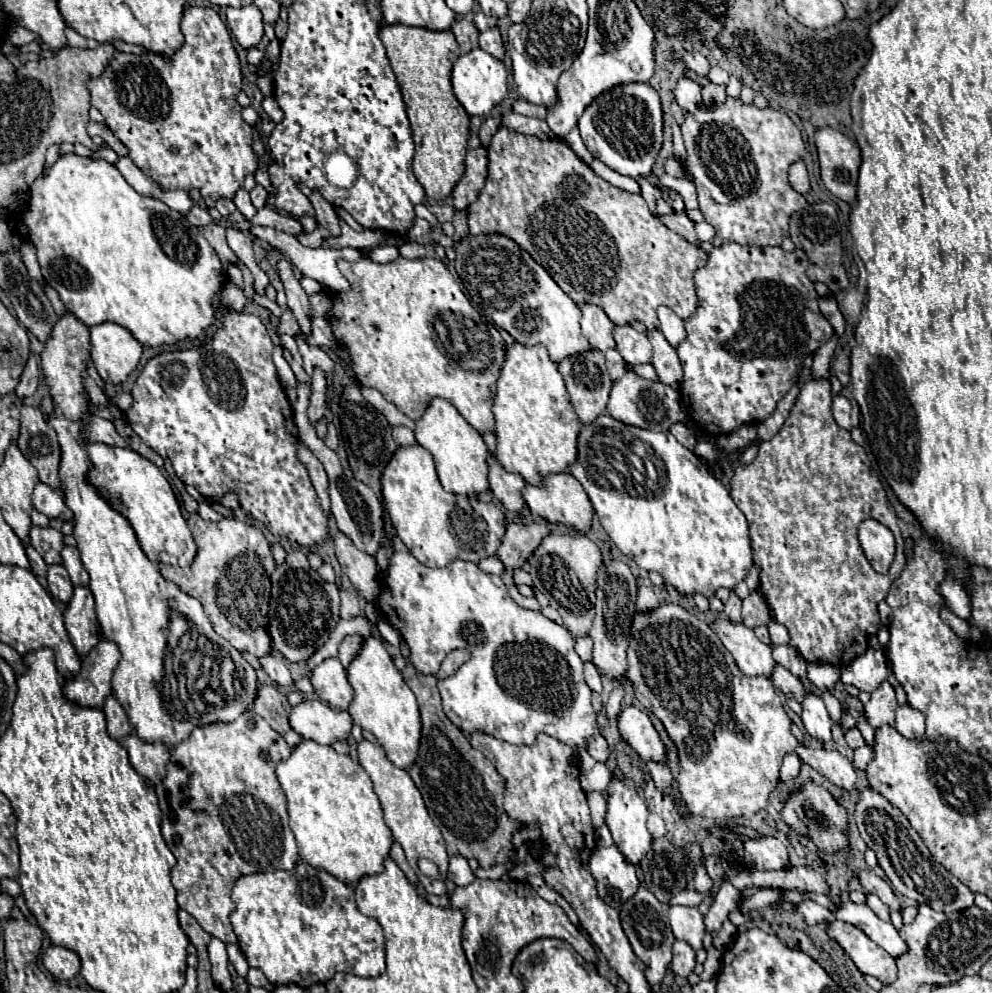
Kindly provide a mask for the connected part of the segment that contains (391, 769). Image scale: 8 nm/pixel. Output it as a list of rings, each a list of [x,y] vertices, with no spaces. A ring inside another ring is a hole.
[[[362,740],[362,742],[358,744],[358,758],[360,758],[360,766],[366,770],[366,774],[368,774],[370,780],[372,780],[374,792],[376,792],[376,796],[378,796],[378,800],[380,800],[382,810],[384,810],[384,820],[386,820],[386,824],[390,826],[390,830],[392,830],[392,834],[394,834],[394,840],[404,848],[406,860],[408,860],[408,864],[412,866],[412,870],[418,874],[420,884],[426,888],[426,892],[442,896],[442,894],[446,892],[444,878],[446,878],[446,870],[448,870],[448,854],[446,854],[444,838],[442,838],[438,826],[434,826],[432,818],[428,816],[428,810],[426,810],[424,800],[422,800],[422,794],[420,794],[418,788],[414,786],[414,782],[412,782],[412,778],[408,776],[408,772],[396,768],[396,766],[386,758],[384,748],[382,748],[380,744],[372,744],[372,742]],[[420,858],[428,858],[428,860],[432,860],[434,864],[438,864],[438,868],[440,868],[440,878],[438,878],[438,880],[426,878],[426,876],[418,870],[418,860],[420,860]]]

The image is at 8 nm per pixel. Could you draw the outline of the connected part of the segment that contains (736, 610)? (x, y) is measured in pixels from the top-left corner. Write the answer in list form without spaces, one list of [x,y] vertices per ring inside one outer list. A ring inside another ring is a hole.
[[[732,592],[730,594],[730,598],[728,598],[728,602],[726,602],[726,616],[730,618],[730,622],[742,622],[742,618],[740,618],[740,606],[742,606],[742,600]]]

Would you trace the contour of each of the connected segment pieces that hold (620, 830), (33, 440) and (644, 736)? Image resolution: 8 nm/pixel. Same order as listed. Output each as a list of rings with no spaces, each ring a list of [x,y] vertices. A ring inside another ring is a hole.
[[[620,756],[618,758],[618,768],[614,770],[614,780],[608,788],[608,816],[606,816],[606,826],[612,832],[612,838],[616,842],[616,848],[624,854],[626,862],[638,866],[640,860],[652,850],[652,834],[646,828],[646,820],[648,820],[648,808],[646,802],[640,798],[640,794],[636,792],[644,782],[644,776],[640,774],[638,768],[634,768],[630,764],[628,756]]]
[[[34,406],[20,408],[20,436],[18,448],[24,458],[38,470],[40,480],[52,490],[60,488],[58,466],[60,466],[60,446],[56,432],[46,424],[46,414]]]
[[[624,706],[618,716],[618,730],[642,760],[666,762],[666,746],[646,712],[636,706]]]

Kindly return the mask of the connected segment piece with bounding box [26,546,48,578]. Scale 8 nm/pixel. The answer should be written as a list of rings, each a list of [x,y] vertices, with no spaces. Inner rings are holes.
[[[26,546],[26,554],[28,554],[28,560],[30,560],[30,568],[32,568],[32,572],[34,572],[36,576],[44,578],[46,572],[48,572],[48,566],[46,566],[44,558],[42,558],[32,546]]]

